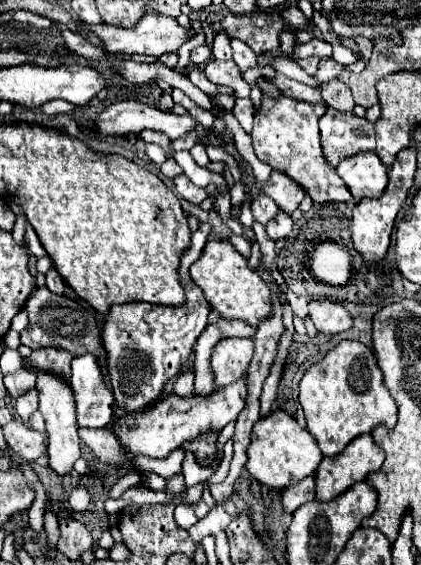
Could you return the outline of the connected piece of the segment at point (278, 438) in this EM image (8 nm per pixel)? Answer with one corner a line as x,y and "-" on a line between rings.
275,409
269,415
261,417
253,425
253,435
247,451
247,471
263,485
271,489
285,489
289,485
295,485
307,475
313,475
323,459
321,449
317,447
315,439
309,435
307,429
299,427
293,415
285,413
283,409

